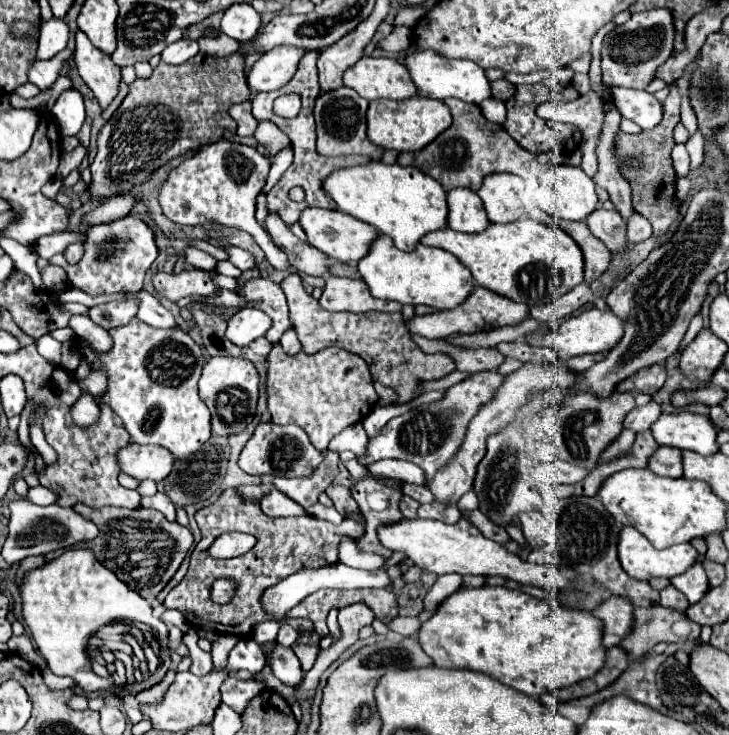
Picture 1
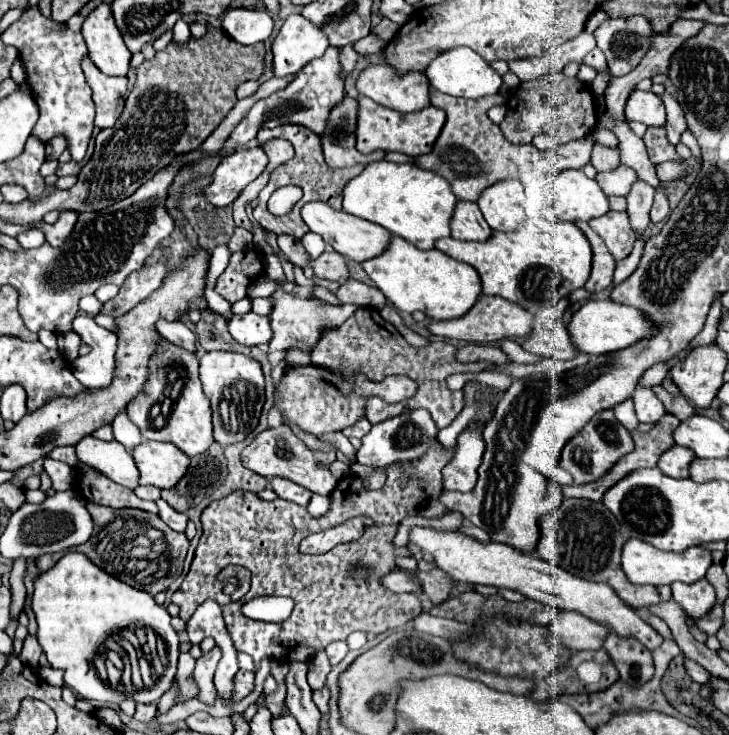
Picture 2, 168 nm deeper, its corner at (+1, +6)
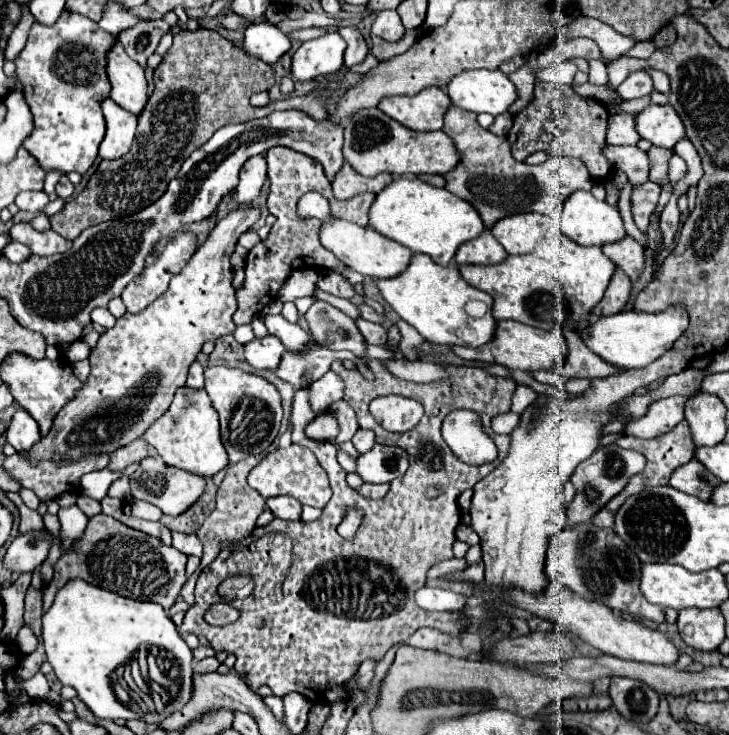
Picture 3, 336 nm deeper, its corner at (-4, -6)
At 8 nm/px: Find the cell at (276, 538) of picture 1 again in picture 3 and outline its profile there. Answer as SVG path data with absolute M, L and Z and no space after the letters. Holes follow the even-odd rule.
M371 360L369 368L375 374L373 382L367 382L359 370L345 370L341 366L341 378L345 380L345 400L351 404L351 408L355 410L357 418L365 418L365 428L375 432L375 442L377 444L385 444L385 446L399 446L407 452L409 456L409 470L395 478L391 482L391 490L385 498L381 500L371 500L371 498L363 498L357 490L349 488L345 482L345 472L339 466L339 462L335 460L335 452L337 448L331 446L331 442L317 442L317 440L309 440L305 436L305 426L315 417L313 410L309 408L309 398L307 391L309 388L297 390L295 394L295 402L293 402L293 410L291 410L291 436L295 444L307 446L317 462L325 468L329 482L335 484L335 494L331 498L331 502L325 506L323 514L319 520L315 522L299 522L299 546L295 546L295 540L283 532L267 532L263 536L255 536L251 540L243 540L231 544L231 548L227 546L213 562L209 568L205 568L197 580L197 588L195 588L195 604L189 608L183 624L181 624L181 634L203 634L209 644L213 646L215 652L233 652L237 654L237 664L235 670L241 672L247 680L247 684L251 686L251 690L257 690L259 686L267 684L275 696L285 696L289 692L299 692L305 698L309 698L311 702L323 702L323 704L333 704L339 700L347 700L347 690L345 684L347 680L355 674L357 666L371 658L375 662L379 662L385 652L395 646L395 644L403 644L413 632L417 632L419 628L437 628L437 630L451 630L451 626L447 628L445 624L451 622L453 626L461 626L465 630L467 626L467 616L465 614L457 614L457 612L427 612L423 608L419 608L415 604L415 592L419 588L425 586L427 582L427 572L433 564L441 562L441 560L449 560L453 558L453 542L455 542L455 528L459 524L459 506L457 506L457 496L467 490L473 488L483 476L489 474L489 470L493 470L497 464L501 464L501 460L507 456L509 452L509 436L501 436L495 434L491 428L491 418L505 414L511 410L511 396L517 388L517 384L513 380L505 380L505 378L495 378L491 374L487 374L483 368L475 368L475 366L445 366L449 378L447 380L439 380L439 382L431 382L431 384L413 384L413 382L405 382L395 378L391 372L387 372L379 360ZM387 394L397 394L397 396L407 396L413 398L417 402L423 404L425 408L425 416L423 420L405 434L393 434L383 430L371 416L371 412L367 410L367 398L379 398L379 396L387 396ZM457 408L467 408L473 410L481 416L483 420L483 430L493 438L493 442L499 448L499 458L491 464L485 466L467 466L461 464L455 454L451 452L451 448L445 444L443 436L441 436L441 422L443 418ZM435 478L449 478L449 488L445 490L443 496L435 498L435 500L427 500L425 498L425 488L429 484L435 484ZM351 506L359 506L365 516L363 522L357 530L357 534L351 540L345 540L337 534L337 526L345 514L347 508ZM235 574L243 576L251 576L255 580L255 594L247 600L233 600L231 606L237 608L241 614L237 618L237 622L223 626L223 628L215 628L211 624L205 622L205 612L211 608L211 604L221 602L223 598L217 594L217 586Z

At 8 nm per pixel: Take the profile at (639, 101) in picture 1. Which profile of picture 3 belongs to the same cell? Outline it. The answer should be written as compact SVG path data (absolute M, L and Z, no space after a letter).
M649 104L641 114L637 114L637 132L653 146L669 150L673 150L673 146L681 138L685 138L683 122L671 104L665 106Z

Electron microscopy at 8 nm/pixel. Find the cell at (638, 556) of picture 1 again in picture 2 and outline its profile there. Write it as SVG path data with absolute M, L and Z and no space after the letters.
M636 538L626 540L622 548L622 568L628 580L634 584L658 586L658 584L672 584L676 580L690 584L690 582L700 580L706 574L710 564L712 564L710 550L702 550L702 548L686 548L684 552L666 552L666 550L654 548L652 544L644 540L636 540Z

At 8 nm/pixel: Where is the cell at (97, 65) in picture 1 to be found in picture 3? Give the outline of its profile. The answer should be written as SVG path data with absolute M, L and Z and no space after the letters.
M111 98L103 100L101 108L107 122L107 134L99 146L99 156L103 160L117 160L129 152L135 140L137 120L133 114L119 108Z

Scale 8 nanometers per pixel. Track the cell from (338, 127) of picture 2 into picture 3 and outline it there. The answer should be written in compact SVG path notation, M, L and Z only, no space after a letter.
M345 162L341 172L335 176L335 182L333 182L333 192L335 192L335 198L337 200L349 200L349 198L355 198L357 194L361 192L373 192L373 194L379 194L389 182L391 182L391 174L379 174L375 178L365 178L357 172L353 172L353 168Z

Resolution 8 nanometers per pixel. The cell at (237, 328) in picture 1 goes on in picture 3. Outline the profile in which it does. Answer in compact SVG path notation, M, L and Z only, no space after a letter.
M275 336L255 338L253 342L245 344L245 358L255 370L275 370L281 362L283 352L285 348Z

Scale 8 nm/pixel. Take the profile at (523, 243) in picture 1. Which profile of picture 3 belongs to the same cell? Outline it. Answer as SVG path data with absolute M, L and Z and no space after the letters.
M559 234L557 238L553 240L543 240L537 244L535 252L531 254L525 254L525 256L507 256L503 264L493 264L493 266L459 266L461 270L461 276L475 288L487 292L491 298L493 298L493 316L495 320L515 320L515 322L521 322L521 324L529 324L529 326L535 326L535 328L543 328L543 330L561 330L563 326L567 330L577 330L577 326L591 314L591 310L595 308L597 302L601 302L603 294L605 294L605 288L609 286L609 280L615 272L615 264L611 260L607 260L607 256L601 252L601 248L585 248L585 246L579 246L579 244L573 244L573 240L569 240L565 234Z

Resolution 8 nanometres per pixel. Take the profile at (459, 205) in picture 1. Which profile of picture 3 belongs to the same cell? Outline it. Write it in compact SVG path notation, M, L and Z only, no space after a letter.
M485 230L477 240L461 246L455 254L457 264L479 264L479 266L489 266L489 264L501 264L507 258L505 248L491 236L489 230Z

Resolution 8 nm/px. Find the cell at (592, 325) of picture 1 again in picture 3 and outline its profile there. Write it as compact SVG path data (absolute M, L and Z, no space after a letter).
M673 304L663 312L639 312L625 310L615 316L605 316L595 320L595 324L583 330L583 342L605 362L621 368L645 368L647 364L661 358L675 340L685 334L689 326L689 314L683 304Z

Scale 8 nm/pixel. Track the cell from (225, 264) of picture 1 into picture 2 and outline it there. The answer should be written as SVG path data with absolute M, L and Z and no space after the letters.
M278 284L278 288L274 290L274 294L270 296L272 300L272 312L270 312L270 322L272 322L272 340L270 340L270 350L288 350L288 348L302 348L302 350L310 350L316 340L320 338L324 328L336 328L342 322L345 322L354 314L354 310L358 306L354 304L342 304L342 306L330 306L326 302L320 300L302 300L296 298L292 294L286 294L282 284Z

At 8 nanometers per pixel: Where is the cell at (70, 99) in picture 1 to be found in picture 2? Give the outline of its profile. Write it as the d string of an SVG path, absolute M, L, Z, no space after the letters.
M54 136L54 138L46 144L46 156L48 156L48 158L58 158L58 156L64 152L66 146L68 146L68 142L64 140L64 136Z

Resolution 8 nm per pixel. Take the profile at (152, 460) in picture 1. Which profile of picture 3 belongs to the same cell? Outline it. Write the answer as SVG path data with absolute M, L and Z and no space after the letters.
M147 456L145 460L141 460L139 468L129 476L129 484L131 484L131 494L135 500L151 502L163 514L169 514L169 516L179 516L185 510L189 510L205 490L205 478L191 474L191 472L185 472L181 468L167 466L161 460L161 456Z

